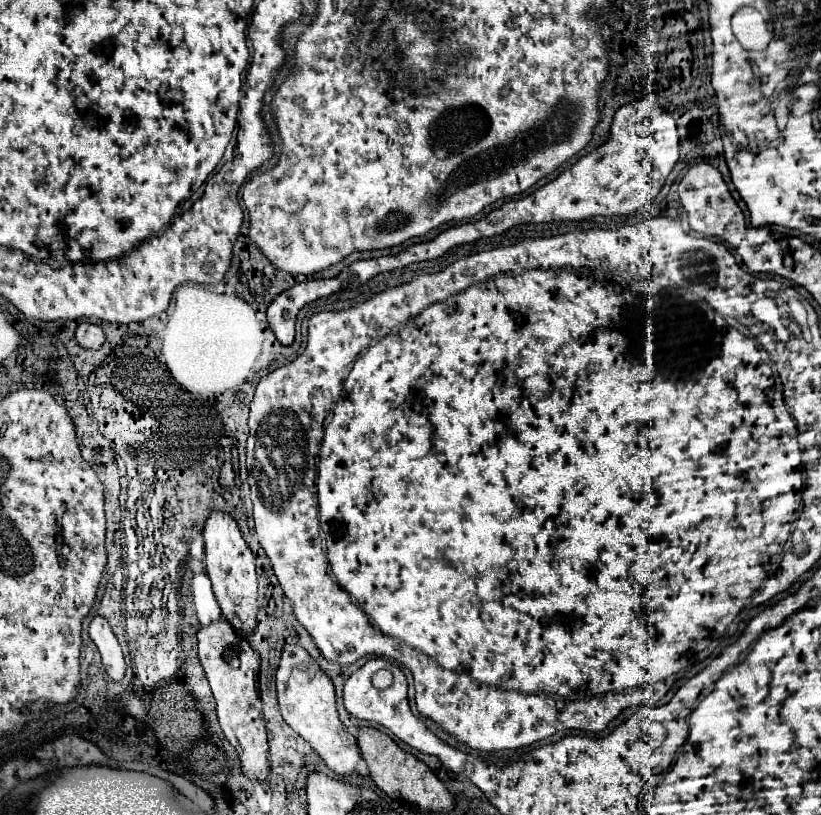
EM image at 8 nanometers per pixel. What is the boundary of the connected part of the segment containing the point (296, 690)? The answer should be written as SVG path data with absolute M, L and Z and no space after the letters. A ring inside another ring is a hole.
M285 645L283 649L277 669L277 697L281 715L287 725L313 747L313 751L327 763L333 773L353 775L357 771L357 763L361 759L359 745L337 717L333 683L301 645Z

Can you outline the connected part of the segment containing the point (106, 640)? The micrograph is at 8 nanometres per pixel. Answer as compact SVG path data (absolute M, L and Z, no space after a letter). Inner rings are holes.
M99 615L93 617L93 621L89 625L89 635L101 653L101 659L103 659L103 665L105 665L109 677L113 681L121 681L127 667L125 667L121 645L117 643L117 637L113 635L107 619L103 619Z

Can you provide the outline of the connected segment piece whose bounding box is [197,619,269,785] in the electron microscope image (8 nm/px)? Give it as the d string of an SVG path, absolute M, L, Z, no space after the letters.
M219 619L209 627L201 627L197 633L199 639L199 659L213 689L213 697L217 703L217 717L223 735L231 745L235 745L241 771L255 779L257 783L267 783L269 775L269 759L267 759L267 731L261 713L261 699L259 699L259 657L253 653L249 643L241 639L227 621Z

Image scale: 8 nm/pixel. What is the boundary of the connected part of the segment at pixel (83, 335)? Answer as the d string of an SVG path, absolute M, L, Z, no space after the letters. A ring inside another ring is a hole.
M83 321L83 323L79 323L79 327L75 331L75 339L85 349L99 349L105 341L105 333L99 325Z

